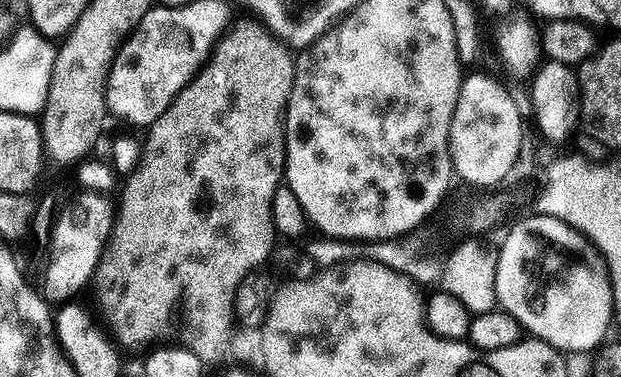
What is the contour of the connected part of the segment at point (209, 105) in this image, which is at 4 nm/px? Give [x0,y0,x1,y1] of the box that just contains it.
[96,19,294,361]

